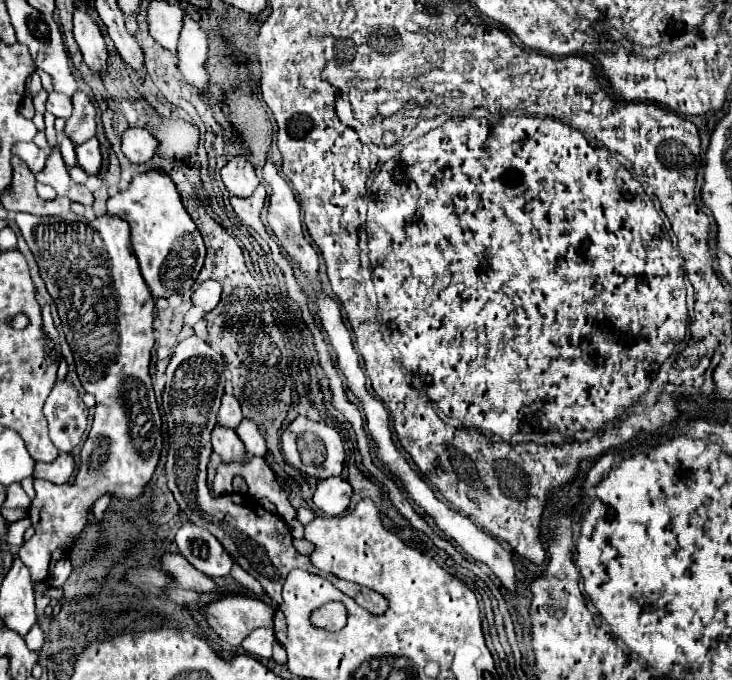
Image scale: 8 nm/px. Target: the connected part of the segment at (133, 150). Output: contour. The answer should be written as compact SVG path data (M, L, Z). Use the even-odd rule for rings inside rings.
M128 128L122 136L122 152L134 164L148 162L158 148L158 140L142 128Z

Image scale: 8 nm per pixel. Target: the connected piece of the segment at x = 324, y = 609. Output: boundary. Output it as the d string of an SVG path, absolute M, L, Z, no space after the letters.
M328 602L314 610L312 626L328 630L328 632L338 632L346 626L344 614L346 614L346 606L342 602Z

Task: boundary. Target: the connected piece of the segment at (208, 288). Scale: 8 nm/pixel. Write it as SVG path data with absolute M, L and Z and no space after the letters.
M208 280L200 284L198 290L192 294L192 302L194 306L200 306L204 312L210 312L220 302L220 292L222 292L222 286L214 280Z

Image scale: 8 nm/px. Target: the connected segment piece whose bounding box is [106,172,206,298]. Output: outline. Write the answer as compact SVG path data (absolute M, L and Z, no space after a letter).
M164 172L136 174L130 188L112 196L106 206L110 214L116 214L130 224L132 248L138 258L142 278L154 298L170 298L172 294L182 294L192 288L200 274L206 248L196 224L180 202L174 182Z

